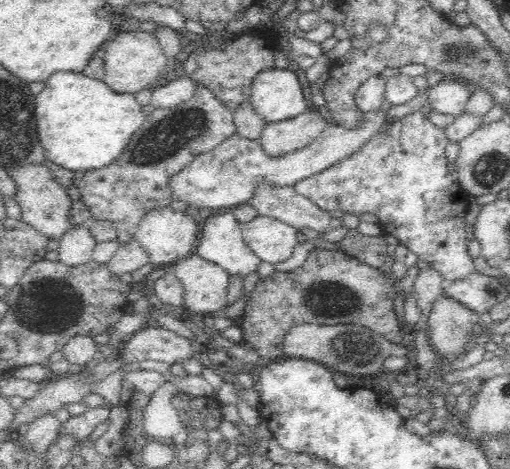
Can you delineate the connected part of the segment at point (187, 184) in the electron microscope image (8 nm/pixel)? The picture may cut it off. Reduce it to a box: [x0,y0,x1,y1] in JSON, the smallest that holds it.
[170,109,385,213]

